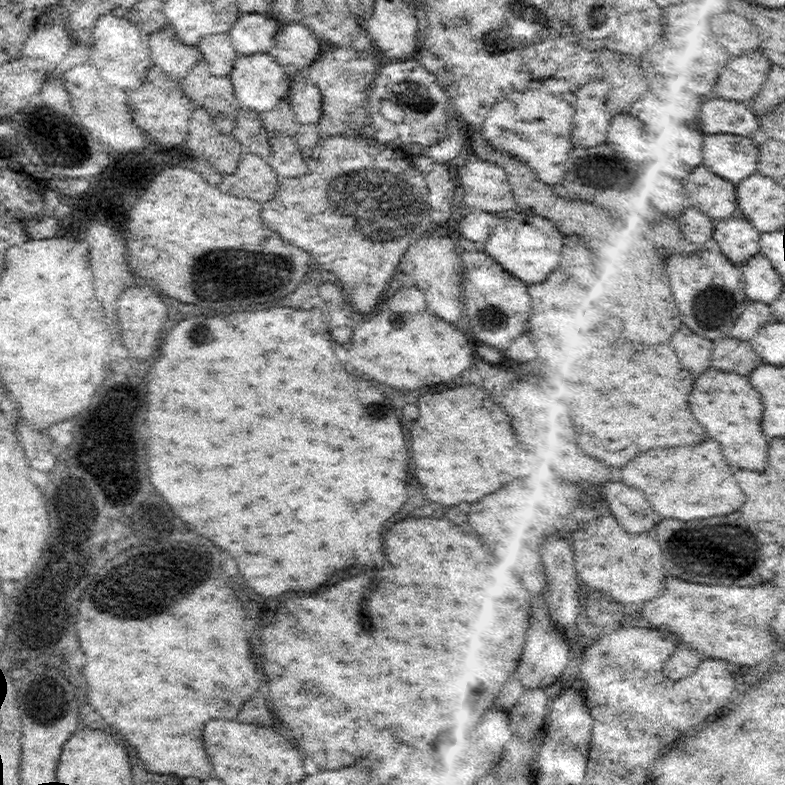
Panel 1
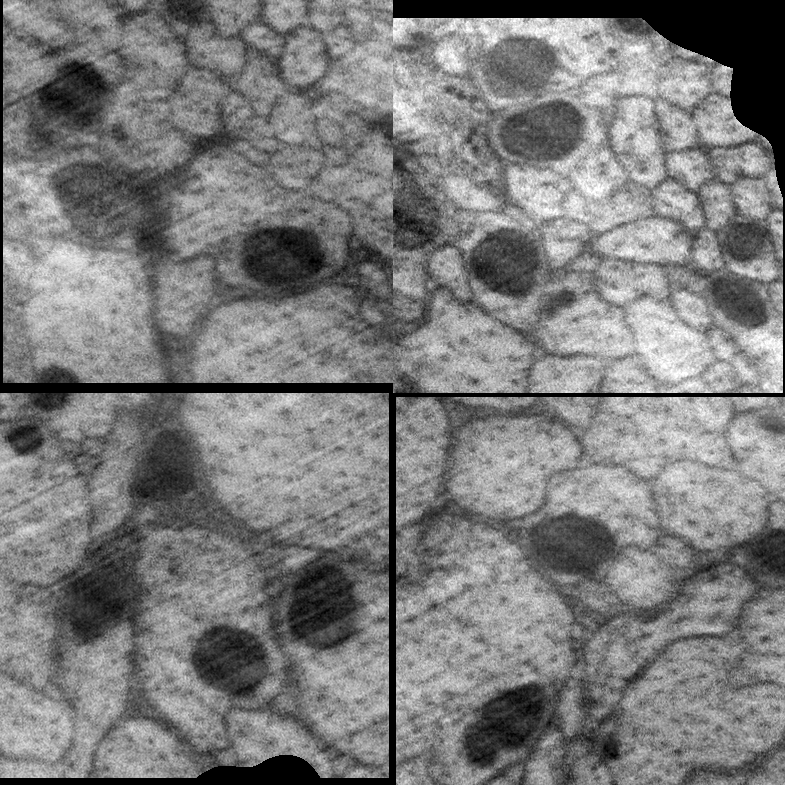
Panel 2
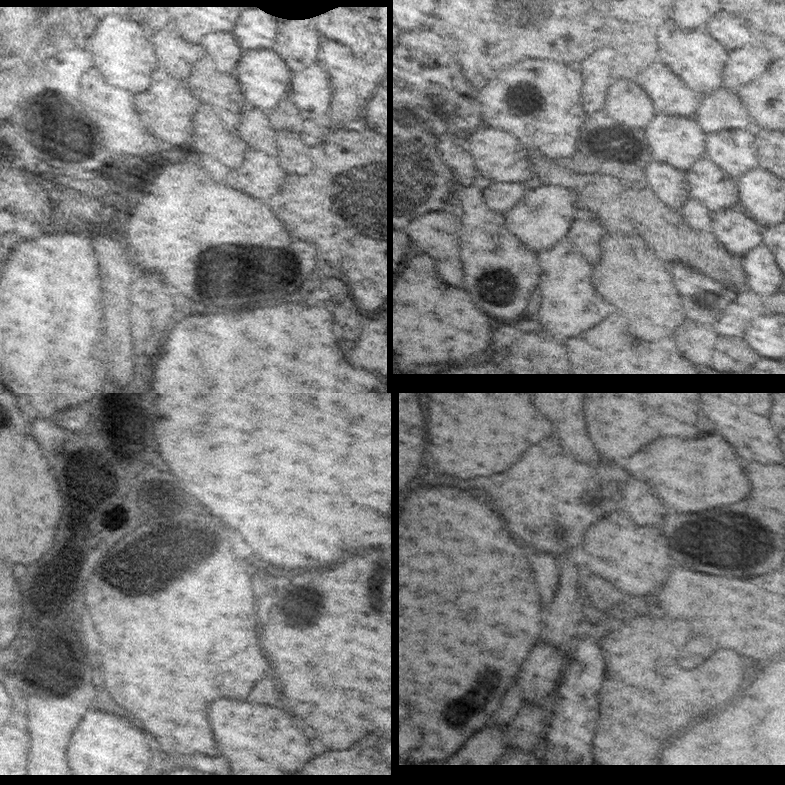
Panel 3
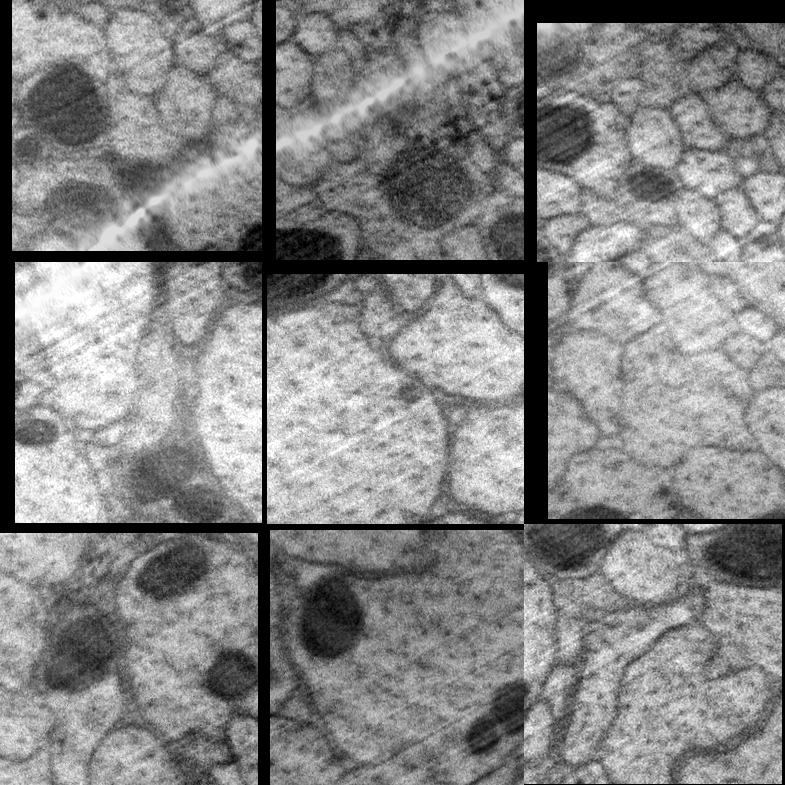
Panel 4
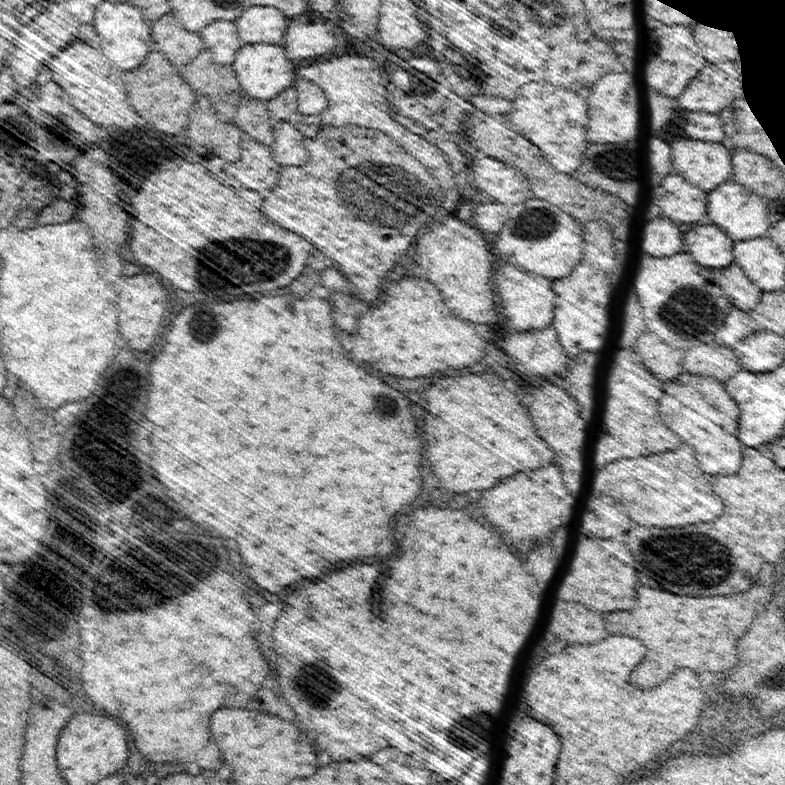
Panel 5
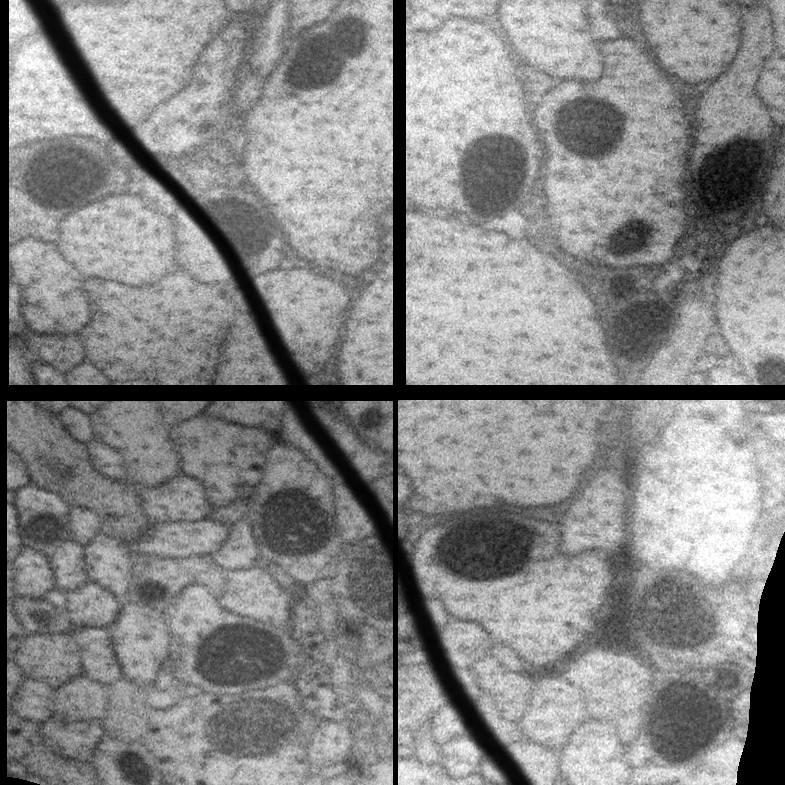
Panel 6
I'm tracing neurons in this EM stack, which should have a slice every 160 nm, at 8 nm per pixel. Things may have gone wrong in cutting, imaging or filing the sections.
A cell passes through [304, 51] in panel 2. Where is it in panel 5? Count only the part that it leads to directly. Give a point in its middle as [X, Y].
[263, 70]

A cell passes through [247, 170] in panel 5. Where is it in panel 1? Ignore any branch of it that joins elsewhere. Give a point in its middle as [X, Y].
[255, 180]

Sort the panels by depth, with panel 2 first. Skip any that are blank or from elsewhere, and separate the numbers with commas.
2, 6, 4, 3, 1, 5

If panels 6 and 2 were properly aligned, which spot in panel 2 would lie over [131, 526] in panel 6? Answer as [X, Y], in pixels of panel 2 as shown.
[658, 251]

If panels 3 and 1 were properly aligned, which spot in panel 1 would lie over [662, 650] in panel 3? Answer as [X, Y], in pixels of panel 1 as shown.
[660, 660]

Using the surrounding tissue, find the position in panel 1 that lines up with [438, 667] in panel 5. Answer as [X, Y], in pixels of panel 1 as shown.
[414, 675]

